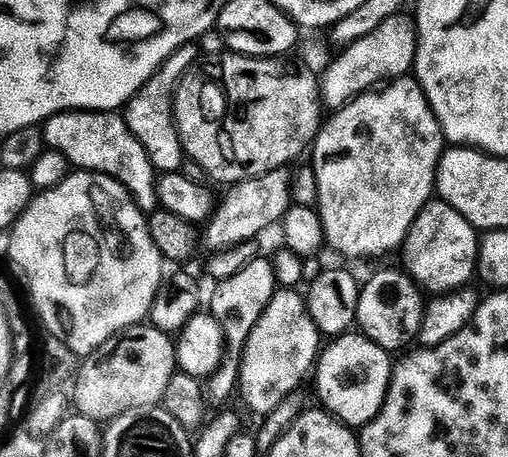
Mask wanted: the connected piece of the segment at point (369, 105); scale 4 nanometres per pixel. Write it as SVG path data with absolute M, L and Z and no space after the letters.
M415 77L397 78L383 88L361 94L331 117L321 125L310 150L310 169L316 173L316 196L327 245L348 258L380 258L391 250L399 251L418 214L434 198L436 169L446 149L444 131L424 89Z

